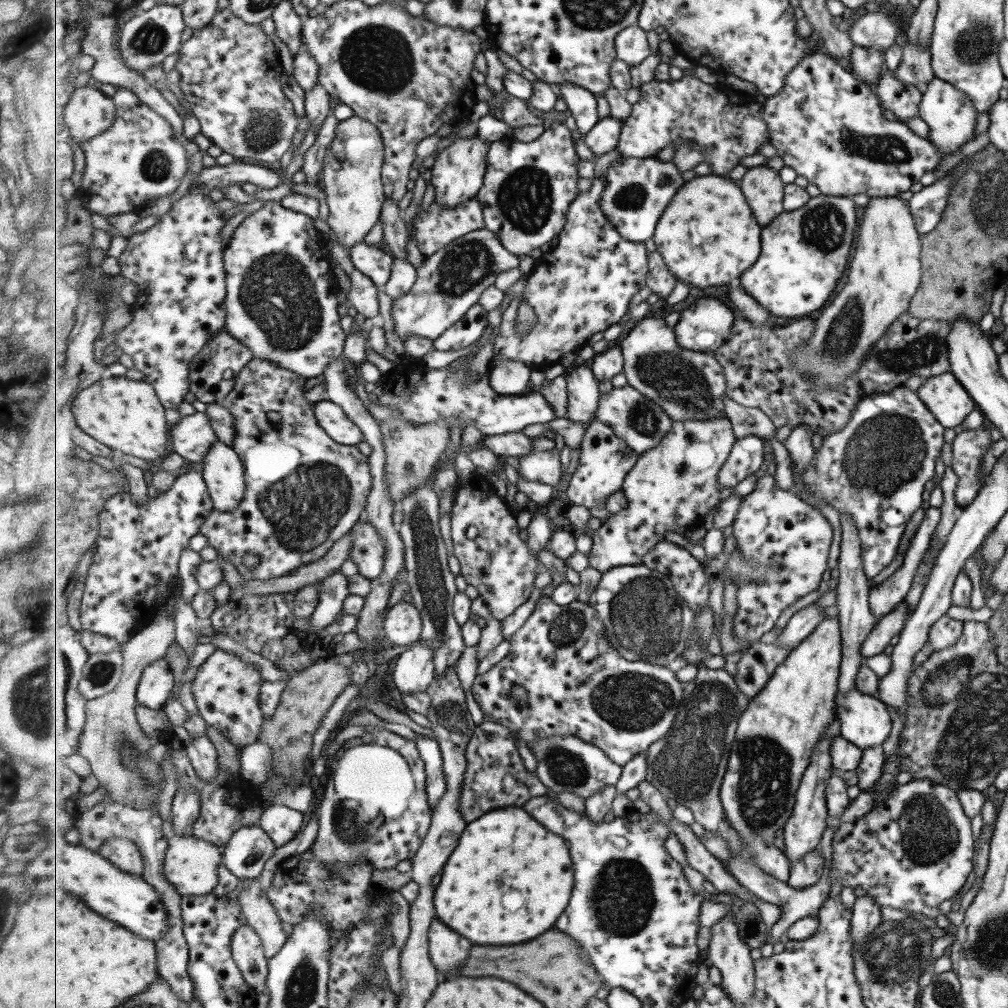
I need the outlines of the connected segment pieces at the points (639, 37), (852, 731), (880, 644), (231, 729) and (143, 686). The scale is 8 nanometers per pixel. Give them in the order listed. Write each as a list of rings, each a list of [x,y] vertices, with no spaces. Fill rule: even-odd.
[[[638,24],[621,31],[616,38],[617,58],[637,66],[655,53],[649,46],[647,31]]]
[[[856,688],[835,698],[840,735],[863,750],[881,744],[891,730],[891,720],[885,703],[877,696],[859,692]]]
[[[908,602],[897,603],[891,612],[883,615],[875,623],[875,626],[867,633],[865,640],[860,646],[860,655],[863,659],[879,654],[884,646],[889,644],[889,640],[903,628],[907,617],[910,615]]]
[[[215,649],[200,665],[193,681],[193,694],[200,716],[207,725],[227,735],[234,744],[245,746],[260,740],[265,716],[260,705],[260,692],[264,684],[263,672],[255,664],[245,662],[239,654]]]
[[[165,658],[154,660],[146,670],[137,691],[138,702],[155,710],[163,710],[175,686],[175,676]]]

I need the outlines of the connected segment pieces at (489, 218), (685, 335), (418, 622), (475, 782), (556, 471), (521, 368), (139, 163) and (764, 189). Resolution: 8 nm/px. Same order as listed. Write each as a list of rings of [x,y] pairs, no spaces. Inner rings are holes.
[[[562,119],[555,120],[543,134],[534,141],[522,142],[512,137],[491,143],[488,152],[488,171],[484,176],[484,187],[476,197],[484,210],[486,228],[492,230],[517,256],[531,254],[535,248],[549,248],[549,242],[558,238],[568,224],[568,212],[572,202],[580,194],[579,182],[580,156],[576,149],[577,135],[567,130]]]
[[[719,294],[703,296],[680,312],[679,321],[674,326],[678,343],[689,350],[713,354],[718,348],[723,347],[725,342],[730,341],[732,328],[739,317],[740,314]]]
[[[413,602],[391,605],[385,616],[385,636],[394,645],[412,646],[422,640],[424,620]]]
[[[484,715],[483,722],[476,726],[467,747],[467,760],[469,766],[460,796],[460,811],[465,814],[467,822],[481,818],[495,808],[523,806],[530,798],[546,795],[550,789],[541,782],[536,771],[527,770],[512,730],[495,722],[492,716]]]
[[[551,449],[528,454],[521,458],[520,462],[515,463],[517,471],[527,480],[538,480],[556,487],[563,476],[563,464],[559,453],[556,449]]]
[[[492,361],[489,372],[495,395],[515,396],[529,386],[533,368],[521,361]]]
[[[120,87],[113,97],[116,102],[116,119],[113,126],[103,135],[76,145],[80,156],[79,176],[70,189],[76,204],[77,214],[95,212],[104,217],[127,212],[139,213],[146,210],[149,202],[169,197],[179,188],[189,170],[187,149],[174,135],[169,121],[155,112],[141,97],[129,87]]]
[[[765,164],[748,169],[741,188],[745,188],[745,196],[749,196],[749,204],[753,204],[753,212],[757,212],[757,220],[761,220],[761,224],[767,226],[786,211],[785,186],[779,171]]]

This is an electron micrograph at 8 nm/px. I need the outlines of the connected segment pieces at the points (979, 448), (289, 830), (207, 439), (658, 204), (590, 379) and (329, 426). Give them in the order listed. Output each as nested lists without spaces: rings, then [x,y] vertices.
[[[987,423],[977,429],[965,429],[954,436],[951,442],[951,470],[957,478],[953,486],[957,510],[969,504],[981,488],[977,482],[978,469],[982,456],[990,450],[993,438],[994,429]]]
[[[279,803],[267,806],[259,820],[259,825],[269,833],[279,848],[289,844],[299,834],[303,824],[304,812]]]
[[[196,413],[181,420],[173,427],[171,451],[186,458],[187,462],[204,464],[212,444],[221,441],[213,430],[211,419],[206,413]]]
[[[656,156],[621,157],[608,170],[606,179],[609,184],[601,197],[602,209],[627,240],[643,243],[653,239],[661,216],[668,210],[677,190],[685,184],[682,171],[672,160],[664,162]]]
[[[590,361],[573,365],[565,375],[569,394],[569,420],[577,424],[595,424],[595,412],[601,404],[600,380],[597,380]]]
[[[323,400],[315,406],[317,422],[337,442],[357,446],[365,441],[365,434],[339,404]]]

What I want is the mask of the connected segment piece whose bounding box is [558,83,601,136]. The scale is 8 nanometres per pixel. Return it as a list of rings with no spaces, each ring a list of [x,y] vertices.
[[[565,83],[558,88],[575,121],[578,134],[586,135],[601,120],[595,93],[573,83]]]

